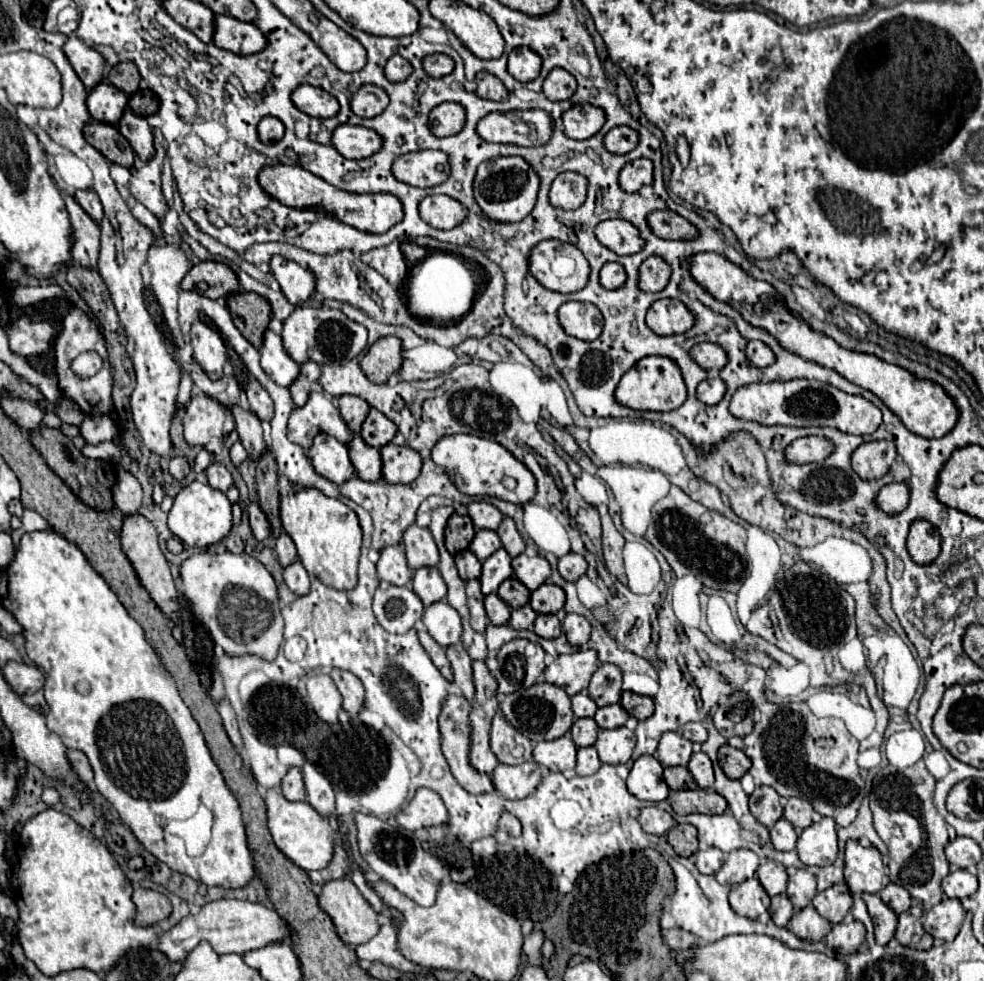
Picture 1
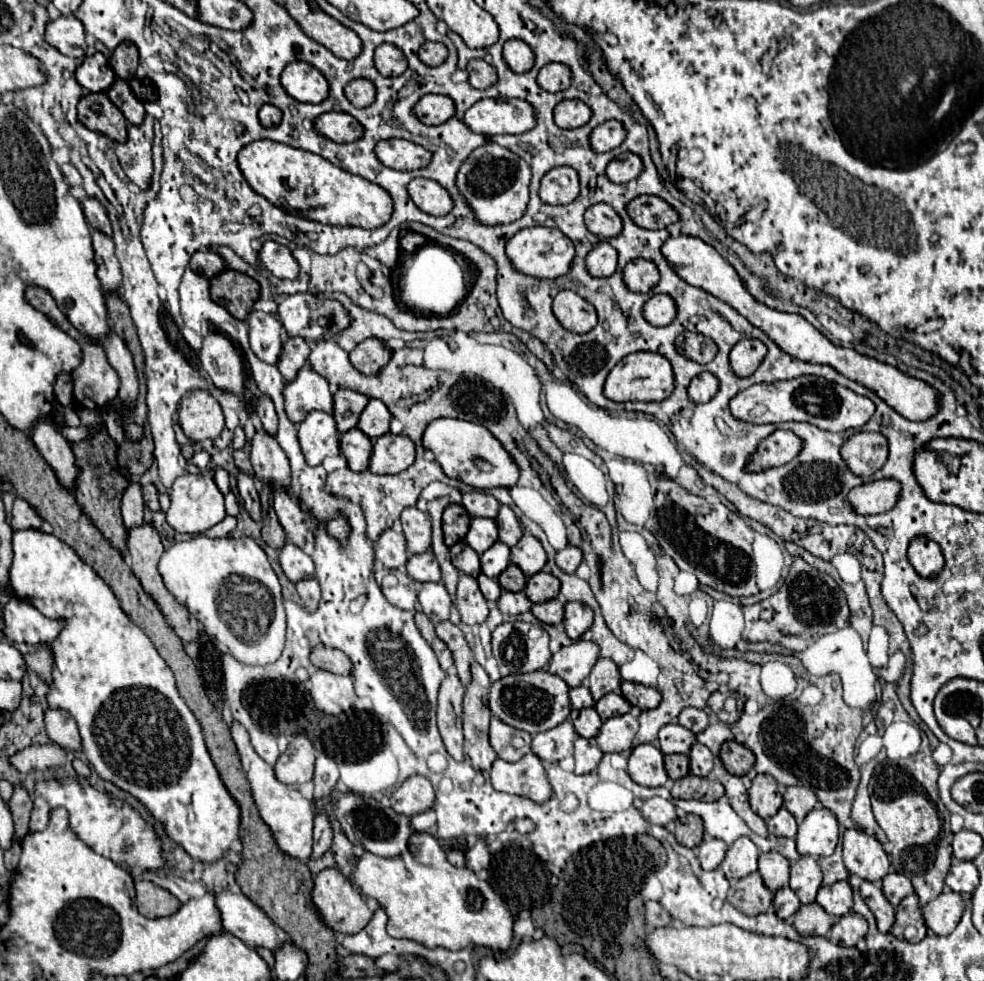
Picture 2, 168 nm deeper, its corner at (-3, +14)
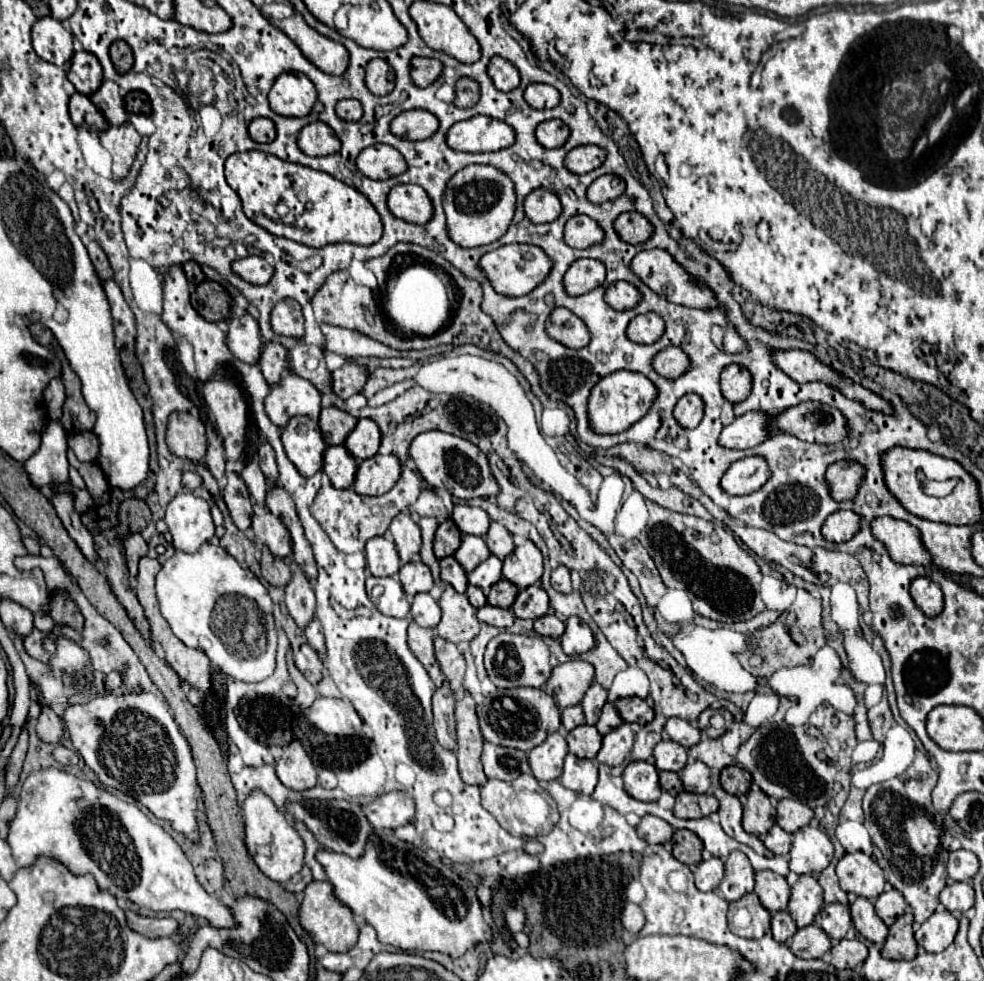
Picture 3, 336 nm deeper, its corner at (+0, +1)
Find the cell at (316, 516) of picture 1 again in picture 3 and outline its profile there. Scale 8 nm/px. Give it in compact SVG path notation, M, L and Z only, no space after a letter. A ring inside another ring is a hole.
M266 512L262 516L254 516L252 518L252 530L260 538L260 542L270 548L270 552L274 556L286 558L292 554L290 532L284 526L284 522L278 516L274 516L272 512Z

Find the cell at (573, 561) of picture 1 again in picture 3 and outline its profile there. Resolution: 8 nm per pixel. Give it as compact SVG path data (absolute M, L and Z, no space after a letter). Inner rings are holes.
M558 566L556 570L552 570L552 586L558 592L570 594L572 586L570 586L570 570L566 566Z

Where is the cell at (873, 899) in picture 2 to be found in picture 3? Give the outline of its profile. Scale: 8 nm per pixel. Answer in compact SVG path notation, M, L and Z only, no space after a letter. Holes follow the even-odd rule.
M856 898L854 904L850 904L850 914L856 930L870 942L882 946L888 938L888 926L882 922L882 918L876 914L874 904L868 898Z

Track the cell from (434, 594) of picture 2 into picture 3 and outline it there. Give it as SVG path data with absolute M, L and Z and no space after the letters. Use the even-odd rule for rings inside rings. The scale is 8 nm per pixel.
M416 594L412 600L412 616L422 628L436 628L440 622L440 606L430 594Z

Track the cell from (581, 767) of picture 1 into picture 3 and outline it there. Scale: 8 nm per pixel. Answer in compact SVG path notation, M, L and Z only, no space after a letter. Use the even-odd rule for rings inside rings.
M568 754L560 782L574 792L592 794L594 788L596 788L596 782L598 782L598 766L596 766L594 760Z

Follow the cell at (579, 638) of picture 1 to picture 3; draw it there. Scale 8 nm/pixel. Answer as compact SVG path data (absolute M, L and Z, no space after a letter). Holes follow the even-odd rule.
M578 616L568 618L566 632L560 636L560 644L568 656L588 652L594 646L594 636L590 626L582 622Z

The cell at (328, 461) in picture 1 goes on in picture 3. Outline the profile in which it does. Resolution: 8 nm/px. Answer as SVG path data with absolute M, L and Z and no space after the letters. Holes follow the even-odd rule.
M308 416L290 418L288 426L282 430L282 444L288 458L302 476L308 478L322 470L326 442L322 438L320 426Z

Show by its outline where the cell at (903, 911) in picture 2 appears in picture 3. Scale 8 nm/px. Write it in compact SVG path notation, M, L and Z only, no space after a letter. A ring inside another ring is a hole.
M906 912L890 926L890 934L882 948L884 958L912 960L916 956L916 940L914 940L912 922L914 922L912 912Z

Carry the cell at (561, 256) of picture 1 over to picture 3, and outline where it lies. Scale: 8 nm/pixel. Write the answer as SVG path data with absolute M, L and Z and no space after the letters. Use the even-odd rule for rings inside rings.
M508 244L500 246L498 250L492 250L480 258L480 266L484 274L490 278L496 292L506 296L526 296L532 292L538 284L542 284L552 270L552 258L534 244Z

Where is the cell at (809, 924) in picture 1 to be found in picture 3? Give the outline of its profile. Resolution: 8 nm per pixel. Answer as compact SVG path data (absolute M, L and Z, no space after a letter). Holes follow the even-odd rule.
M810 924L800 928L792 936L790 950L794 950L794 954L798 954L800 958L822 958L830 950L830 946L832 946L830 936L816 924Z

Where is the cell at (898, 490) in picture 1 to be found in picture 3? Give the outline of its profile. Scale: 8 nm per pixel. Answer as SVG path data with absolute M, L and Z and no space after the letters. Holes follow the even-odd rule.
M838 510L826 518L822 526L822 536L830 542L846 542L860 530L860 514L854 510Z

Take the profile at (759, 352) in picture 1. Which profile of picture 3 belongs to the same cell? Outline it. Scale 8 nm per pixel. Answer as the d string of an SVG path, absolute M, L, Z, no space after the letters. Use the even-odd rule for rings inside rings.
M730 364L722 372L720 386L722 386L722 394L726 400L730 400L734 404L742 402L748 398L750 390L752 390L752 374L744 366Z

